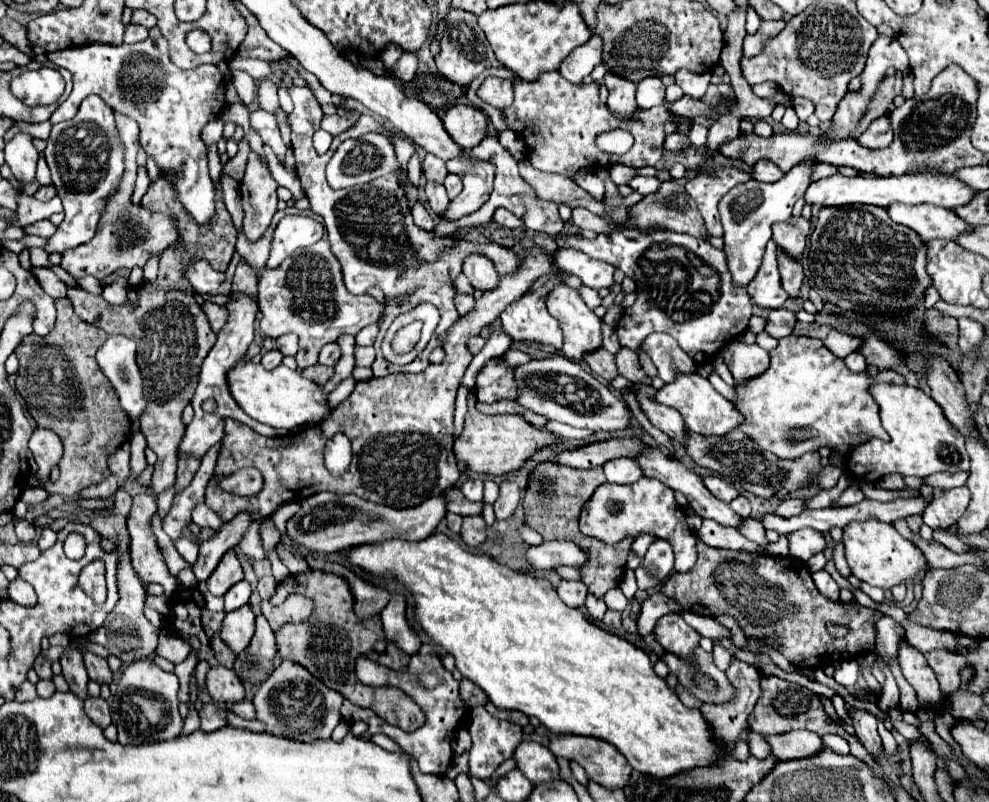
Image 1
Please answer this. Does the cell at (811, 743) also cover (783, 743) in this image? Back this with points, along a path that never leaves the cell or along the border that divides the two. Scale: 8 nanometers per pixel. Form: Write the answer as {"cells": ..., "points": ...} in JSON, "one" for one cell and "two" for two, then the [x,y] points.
{"cells":"one","points":[[797,743]]}

